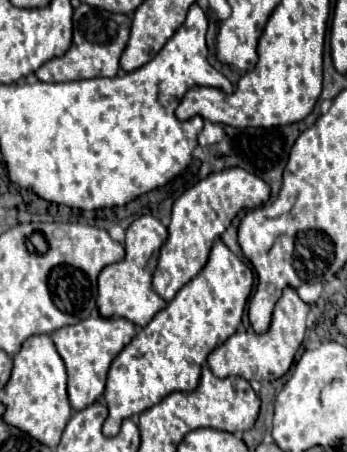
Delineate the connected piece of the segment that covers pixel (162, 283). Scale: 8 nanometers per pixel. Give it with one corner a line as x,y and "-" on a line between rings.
226,168
222,172
214,172
188,188
182,196
174,200
172,220
168,226
168,240
164,242
158,258
158,266
152,276
152,288
166,300
172,300
172,294
204,266
208,260
208,250
214,240
230,226
232,218
244,208
258,208
270,198
268,184
242,168

